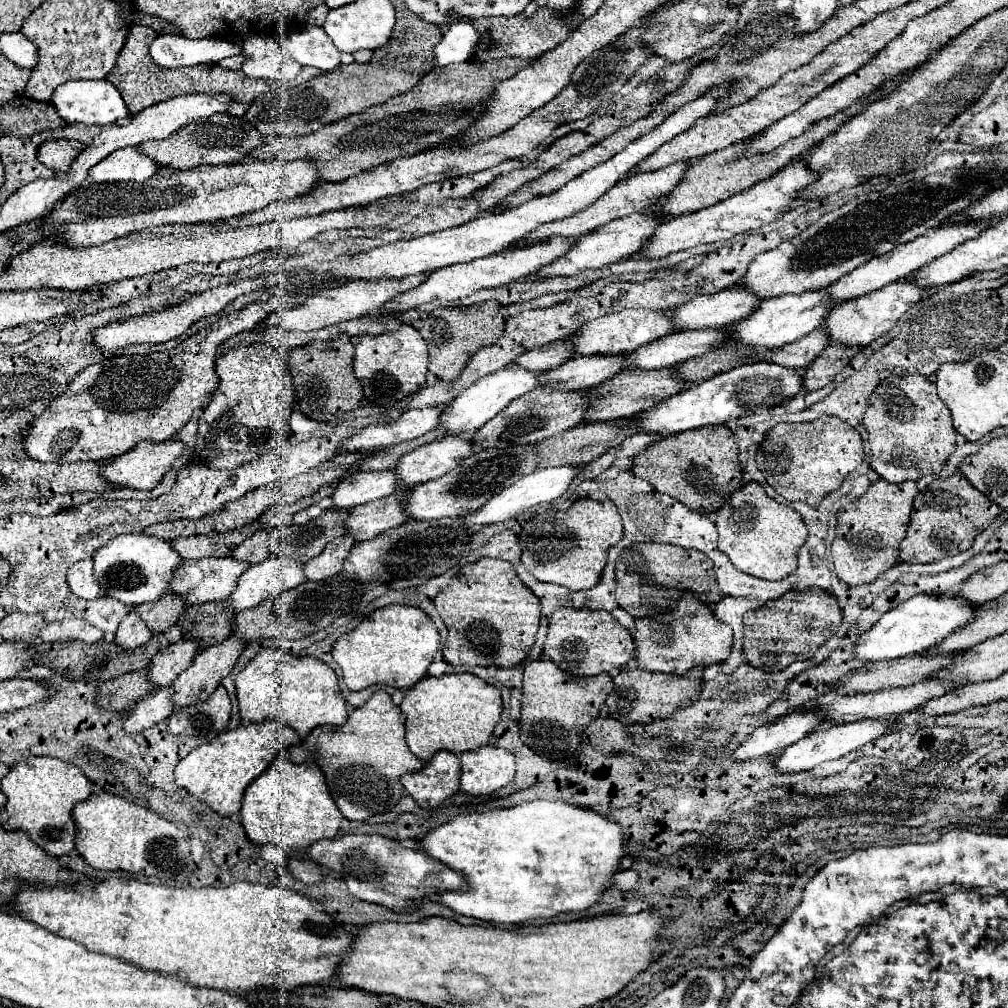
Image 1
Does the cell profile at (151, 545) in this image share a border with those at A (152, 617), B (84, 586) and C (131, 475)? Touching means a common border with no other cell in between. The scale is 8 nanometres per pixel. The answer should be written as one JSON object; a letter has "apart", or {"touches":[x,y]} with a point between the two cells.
{"A":{"touches":[150,602]},"B":{"touches":[95,577]},"C":"apart"}

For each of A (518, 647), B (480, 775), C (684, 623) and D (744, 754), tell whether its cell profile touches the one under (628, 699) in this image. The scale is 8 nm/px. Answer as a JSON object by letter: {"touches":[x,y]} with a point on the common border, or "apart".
{"A":"apart","B":"apart","C":{"touches":[670,672]},"D":"apart"}

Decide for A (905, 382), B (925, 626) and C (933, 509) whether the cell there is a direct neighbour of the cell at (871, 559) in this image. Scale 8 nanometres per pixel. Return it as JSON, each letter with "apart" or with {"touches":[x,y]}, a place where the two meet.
{"A":{"touches":[896,483]},"B":"apart","C":{"touches":[907,523]}}

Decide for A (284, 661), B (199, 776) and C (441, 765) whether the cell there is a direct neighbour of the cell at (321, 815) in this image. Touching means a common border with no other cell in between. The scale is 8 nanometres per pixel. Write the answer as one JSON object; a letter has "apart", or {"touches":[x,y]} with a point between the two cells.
{"A":"apart","B":{"touches":[252,781]},"C":"apart"}

